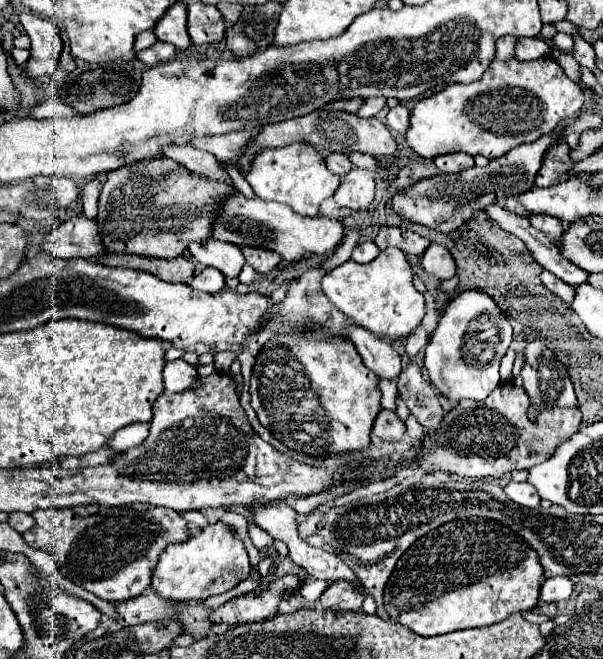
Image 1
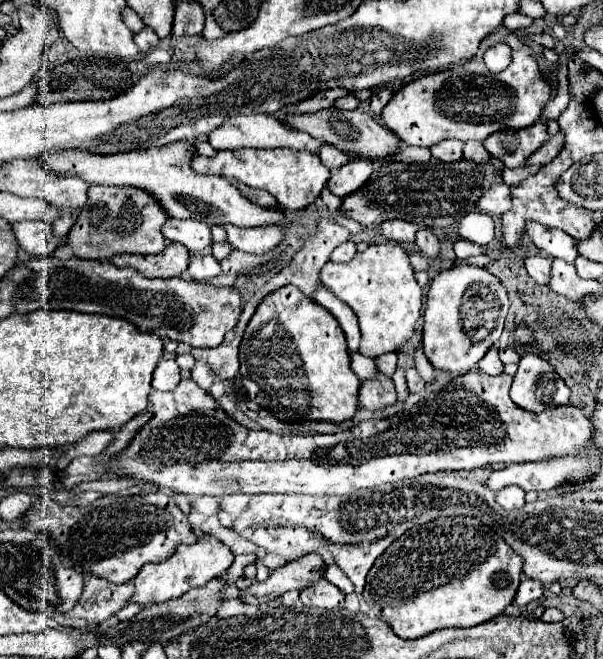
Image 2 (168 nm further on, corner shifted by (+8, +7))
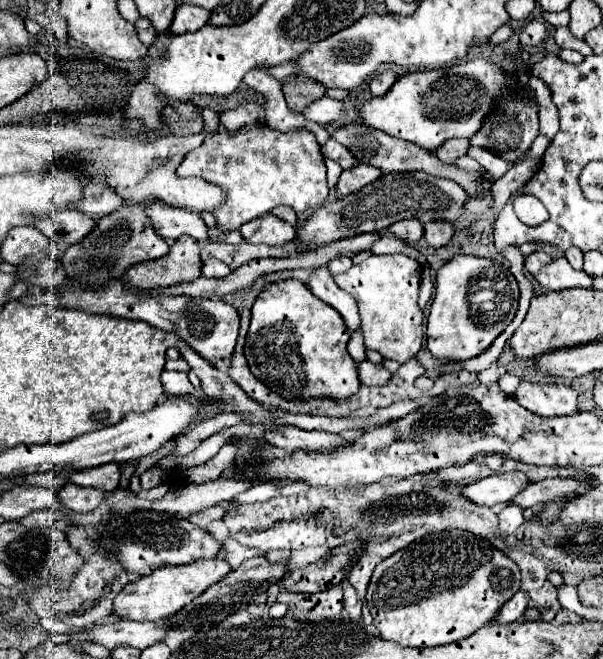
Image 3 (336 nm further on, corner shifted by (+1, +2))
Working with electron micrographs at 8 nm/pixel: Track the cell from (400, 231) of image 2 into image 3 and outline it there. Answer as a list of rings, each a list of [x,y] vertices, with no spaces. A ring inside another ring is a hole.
[[[397,221],[389,227],[389,233],[393,233],[397,239],[403,239],[409,245],[417,245],[423,237],[423,225],[421,221]]]

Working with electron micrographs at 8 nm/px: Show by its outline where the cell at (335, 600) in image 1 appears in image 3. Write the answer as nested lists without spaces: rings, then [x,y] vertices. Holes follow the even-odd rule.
[[[339,587],[327,589],[323,593],[279,593],[277,603],[289,607],[291,617],[299,621],[325,621],[339,619],[343,611],[343,593]]]

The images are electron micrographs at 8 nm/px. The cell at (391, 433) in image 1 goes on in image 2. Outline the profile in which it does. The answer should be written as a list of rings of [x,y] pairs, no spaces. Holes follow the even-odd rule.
[[[378,372],[376,378],[364,380],[364,382],[360,384],[358,400],[360,400],[360,404],[364,404],[368,410],[384,408],[384,406],[388,406],[388,404],[392,404],[392,402],[396,400],[394,382],[392,382],[390,378],[386,378],[382,372]]]

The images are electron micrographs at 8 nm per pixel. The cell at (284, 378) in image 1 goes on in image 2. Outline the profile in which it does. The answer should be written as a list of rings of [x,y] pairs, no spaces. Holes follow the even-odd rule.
[[[282,286],[264,296],[264,300],[258,304],[240,342],[240,374],[250,400],[268,408],[280,420],[342,422],[346,418],[352,418],[358,408],[356,392],[360,388],[360,380],[350,368],[344,332],[340,332],[336,318],[328,310],[324,310],[324,306],[304,296],[296,286]]]

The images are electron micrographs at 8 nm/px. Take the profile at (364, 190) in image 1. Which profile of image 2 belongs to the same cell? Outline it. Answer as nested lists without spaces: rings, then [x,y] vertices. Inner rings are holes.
[[[358,158],[358,160],[350,160],[348,164],[336,168],[328,180],[328,188],[332,190],[332,194],[336,196],[348,196],[352,192],[356,192],[356,188],[360,188],[370,174],[374,172],[374,166],[370,160]]]

